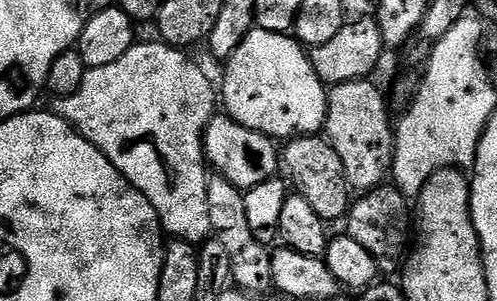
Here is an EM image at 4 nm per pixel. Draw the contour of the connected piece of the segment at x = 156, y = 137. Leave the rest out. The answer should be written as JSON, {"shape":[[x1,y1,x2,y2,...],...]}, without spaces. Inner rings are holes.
{"shape":[[135,42,112,65,89,68,80,89,57,100,56,111,148,197,167,236,201,245,212,235,202,133,216,114,216,87,185,50,153,42]]}

